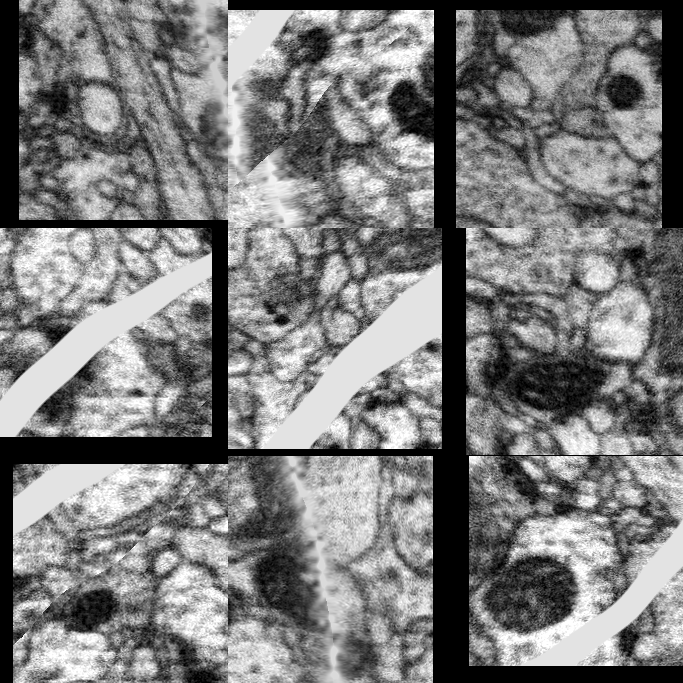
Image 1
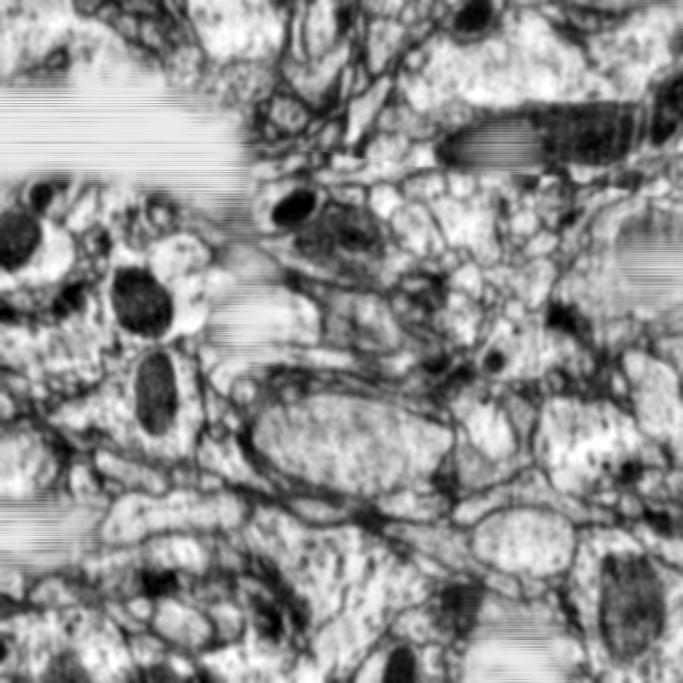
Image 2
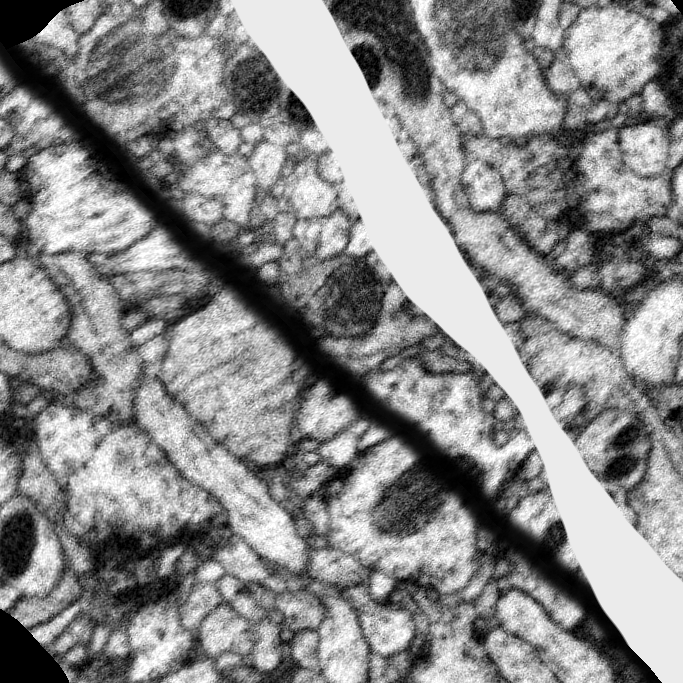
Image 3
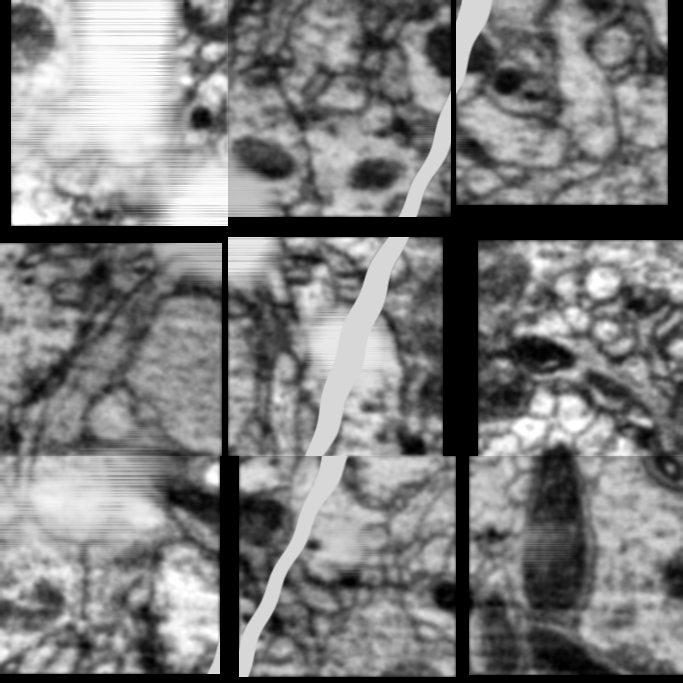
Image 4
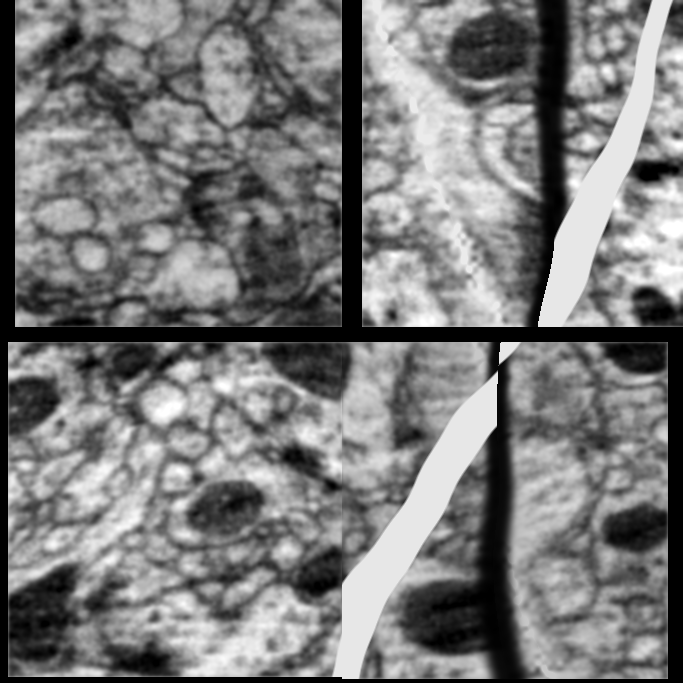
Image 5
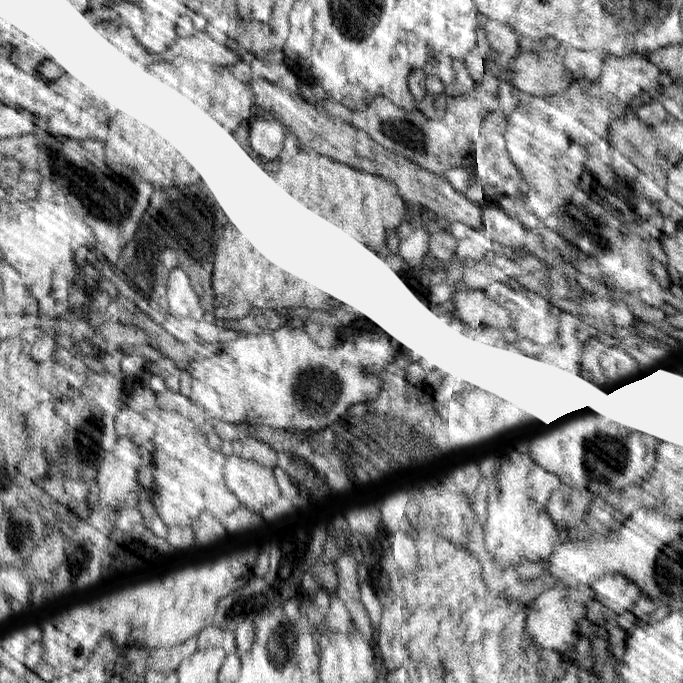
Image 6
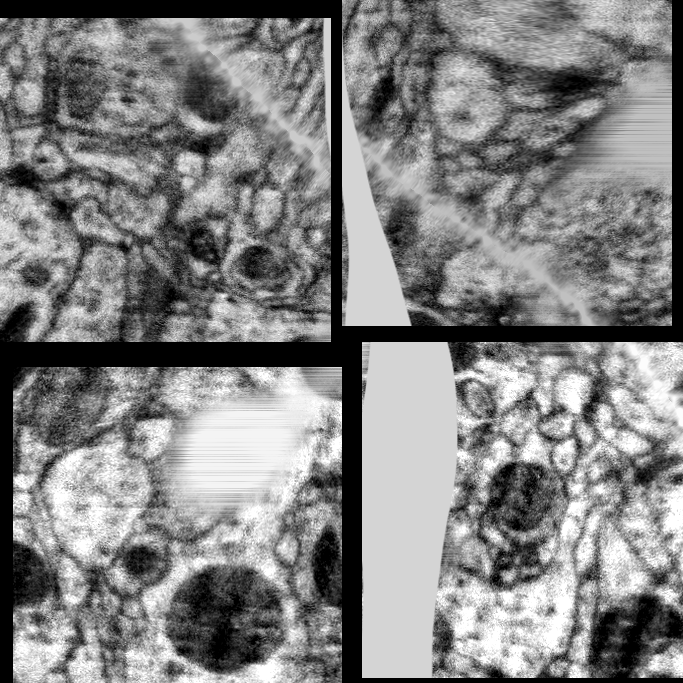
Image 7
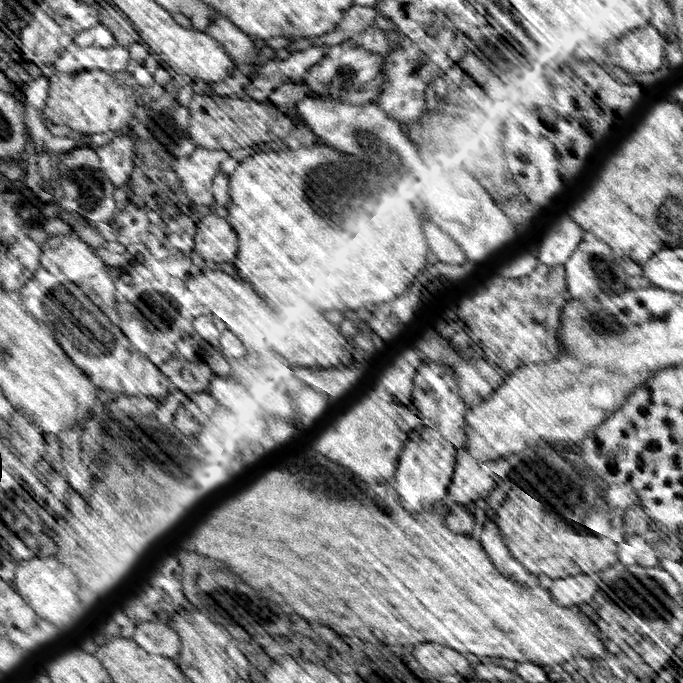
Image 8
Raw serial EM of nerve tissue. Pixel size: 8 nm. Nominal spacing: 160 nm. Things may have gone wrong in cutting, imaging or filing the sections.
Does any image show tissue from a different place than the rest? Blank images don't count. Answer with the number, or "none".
8

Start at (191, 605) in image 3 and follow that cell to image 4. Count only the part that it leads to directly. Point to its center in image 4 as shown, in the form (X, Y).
(74, 177)

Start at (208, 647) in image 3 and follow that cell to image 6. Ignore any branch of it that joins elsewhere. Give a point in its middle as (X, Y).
(540, 73)

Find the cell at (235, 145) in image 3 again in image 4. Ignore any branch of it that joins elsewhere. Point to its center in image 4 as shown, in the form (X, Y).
(433, 554)

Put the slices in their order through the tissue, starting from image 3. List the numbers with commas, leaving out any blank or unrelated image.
3, 2, 4, 6, 1, 5, 7

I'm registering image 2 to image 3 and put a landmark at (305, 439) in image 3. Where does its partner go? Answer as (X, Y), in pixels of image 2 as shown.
(247, 411)

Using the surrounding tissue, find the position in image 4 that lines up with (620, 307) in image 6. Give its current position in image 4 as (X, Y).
(257, 73)

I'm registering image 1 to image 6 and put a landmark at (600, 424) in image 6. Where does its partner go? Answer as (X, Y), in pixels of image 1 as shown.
(656, 93)

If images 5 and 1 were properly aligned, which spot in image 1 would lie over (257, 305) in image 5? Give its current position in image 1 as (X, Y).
(666, 368)

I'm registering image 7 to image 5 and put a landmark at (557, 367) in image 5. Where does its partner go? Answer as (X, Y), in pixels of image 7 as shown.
(82, 383)

